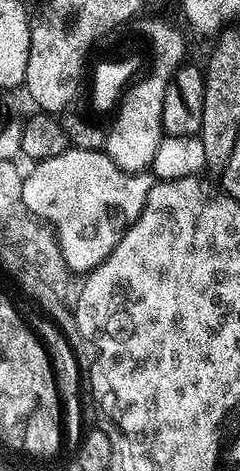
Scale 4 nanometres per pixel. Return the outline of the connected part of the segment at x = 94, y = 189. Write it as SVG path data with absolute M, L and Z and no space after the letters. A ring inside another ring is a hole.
M69 147L61 155L36 161L30 167L32 169L26 170L21 187L25 207L29 207L34 217L51 226L55 236L59 238L59 246L63 248L67 265L72 271L93 270L115 250L128 227L141 215L153 184L150 172L125 171L117 167L117 163L113 163L113 159L109 159L106 152L97 149Z

